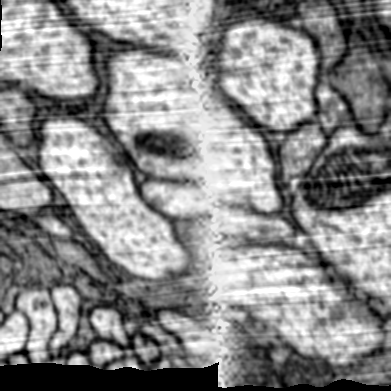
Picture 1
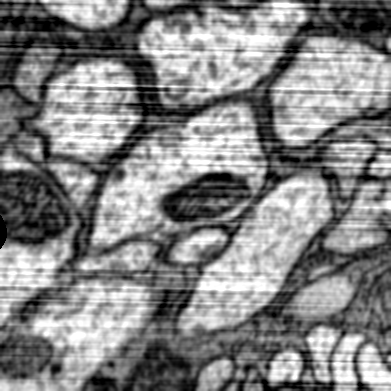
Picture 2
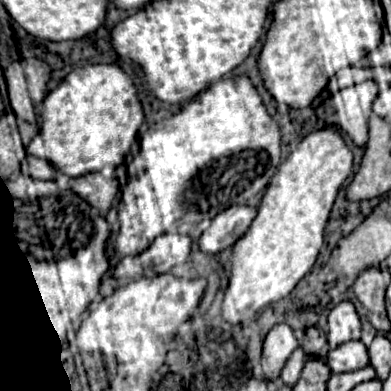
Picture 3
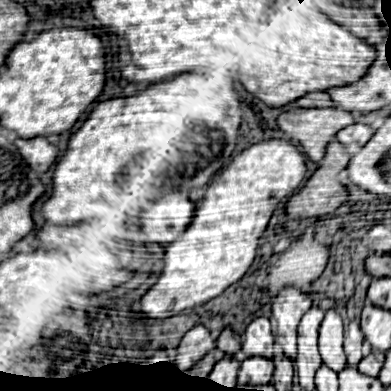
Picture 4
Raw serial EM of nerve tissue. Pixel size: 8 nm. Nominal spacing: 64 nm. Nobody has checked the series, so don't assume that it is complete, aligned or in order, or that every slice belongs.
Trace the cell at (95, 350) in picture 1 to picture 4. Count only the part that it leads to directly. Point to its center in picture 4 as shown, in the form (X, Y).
(255, 371)

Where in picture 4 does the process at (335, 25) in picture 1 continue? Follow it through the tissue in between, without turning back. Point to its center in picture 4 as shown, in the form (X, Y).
(1, 25)

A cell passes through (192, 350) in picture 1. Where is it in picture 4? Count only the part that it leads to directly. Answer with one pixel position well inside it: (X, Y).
(196, 345)

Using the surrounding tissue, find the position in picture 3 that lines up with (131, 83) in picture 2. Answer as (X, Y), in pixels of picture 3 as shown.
(136, 81)

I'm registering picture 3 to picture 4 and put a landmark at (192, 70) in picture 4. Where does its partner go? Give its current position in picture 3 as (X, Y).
(209, 80)

